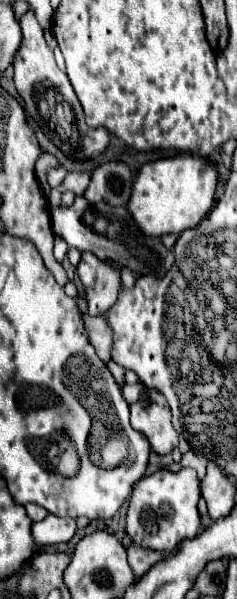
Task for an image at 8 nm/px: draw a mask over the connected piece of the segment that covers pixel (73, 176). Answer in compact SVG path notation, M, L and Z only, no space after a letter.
M67 172L67 176L63 178L61 186L55 190L57 194L63 194L65 190L71 190L75 196L83 196L85 190L89 186L89 176L81 174L81 172Z

